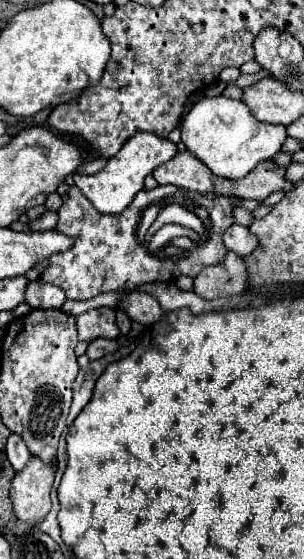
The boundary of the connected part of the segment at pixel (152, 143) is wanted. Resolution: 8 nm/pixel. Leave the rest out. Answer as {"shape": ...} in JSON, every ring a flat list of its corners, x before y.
{"shape":[[141,131,137,135,133,135,123,147,121,151,109,159,109,163,105,165,105,169,101,173,95,175,81,175,75,173,73,181,79,187,79,191,93,203,93,207,99,213,105,215,115,215,121,213,131,201,133,197,143,189,143,179,159,165,163,165,165,161,173,159,177,155,177,145,171,143,169,139,163,137,155,137,153,133]]}

